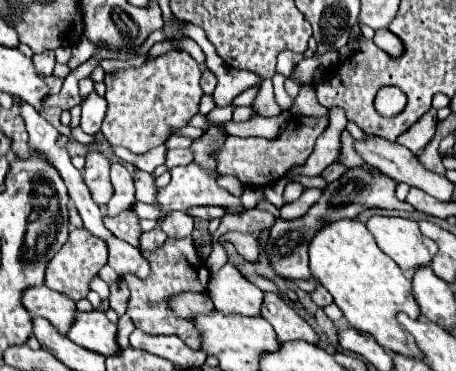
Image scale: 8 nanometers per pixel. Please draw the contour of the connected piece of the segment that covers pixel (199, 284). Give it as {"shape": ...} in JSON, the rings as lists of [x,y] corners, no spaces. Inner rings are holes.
{"shape":[[[166,240],[166,244],[158,248],[158,252],[145,252],[142,255],[148,260],[152,272],[146,280],[124,274],[124,280],[130,290],[126,314],[132,318],[134,326],[146,334],[174,334],[182,338],[190,348],[198,348],[198,332],[194,332],[190,320],[174,316],[174,312],[170,312],[166,304],[166,300],[178,292],[206,292],[210,272],[204,260],[194,252],[194,240]]]}

